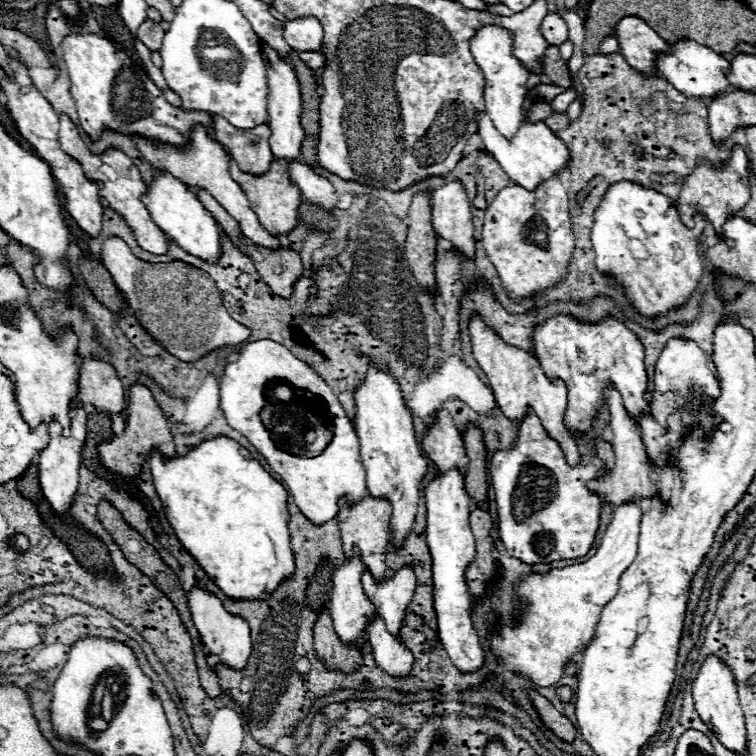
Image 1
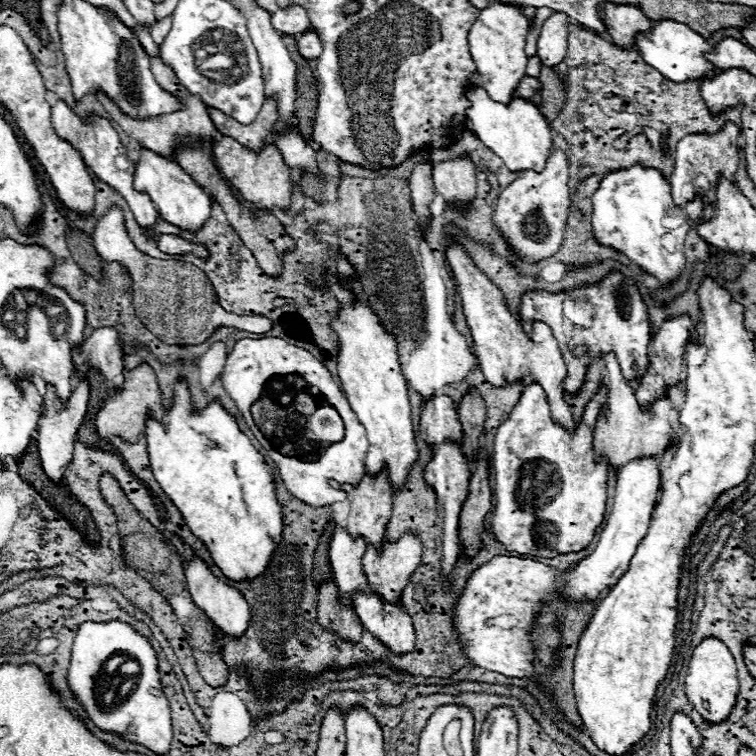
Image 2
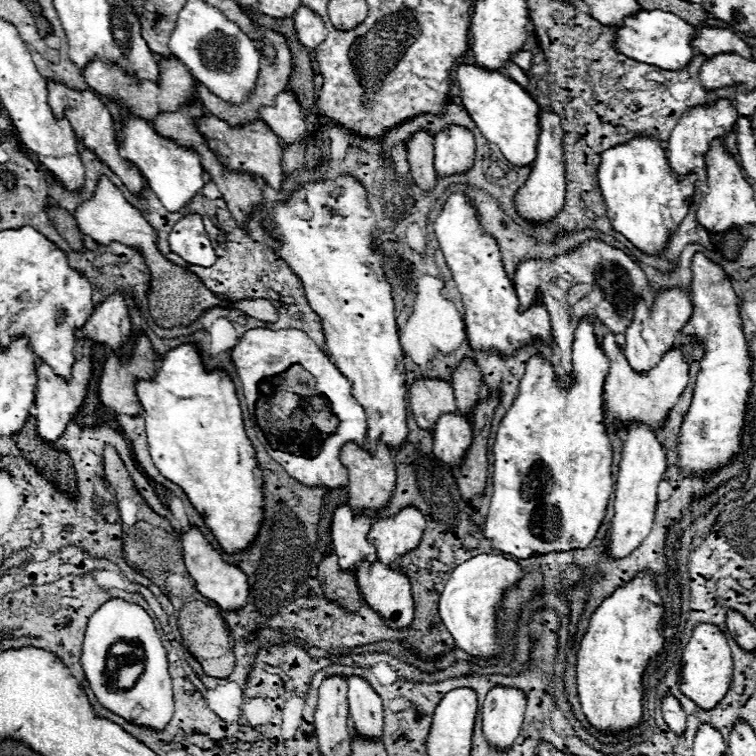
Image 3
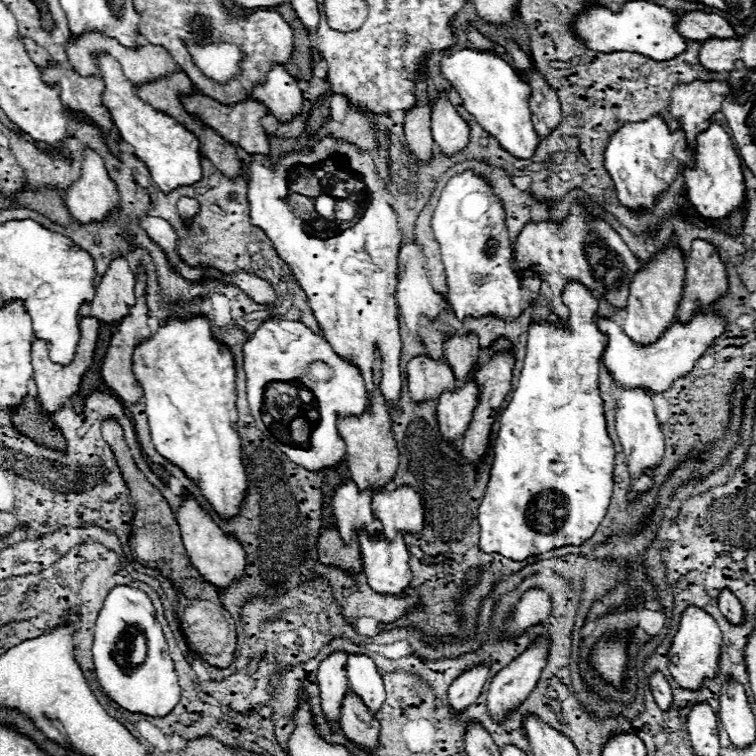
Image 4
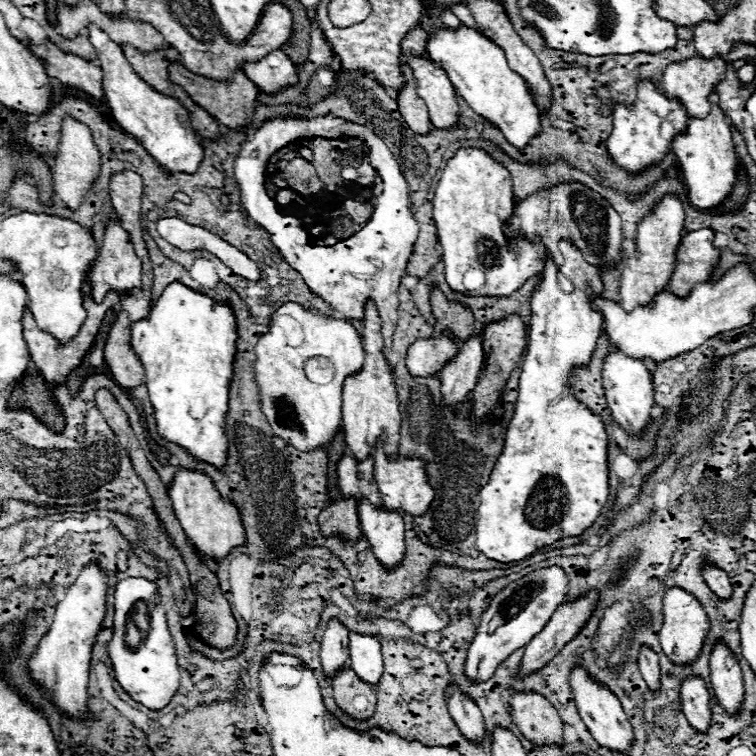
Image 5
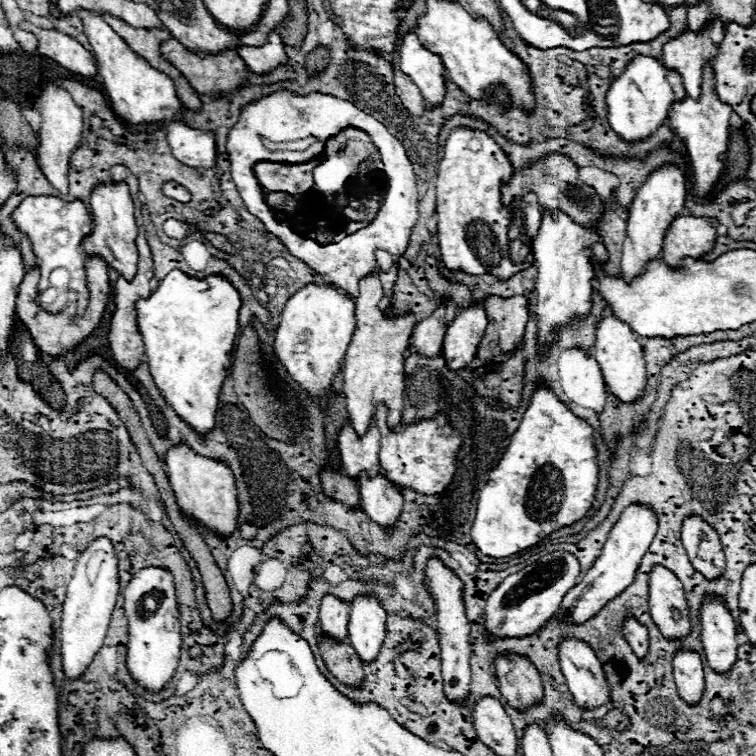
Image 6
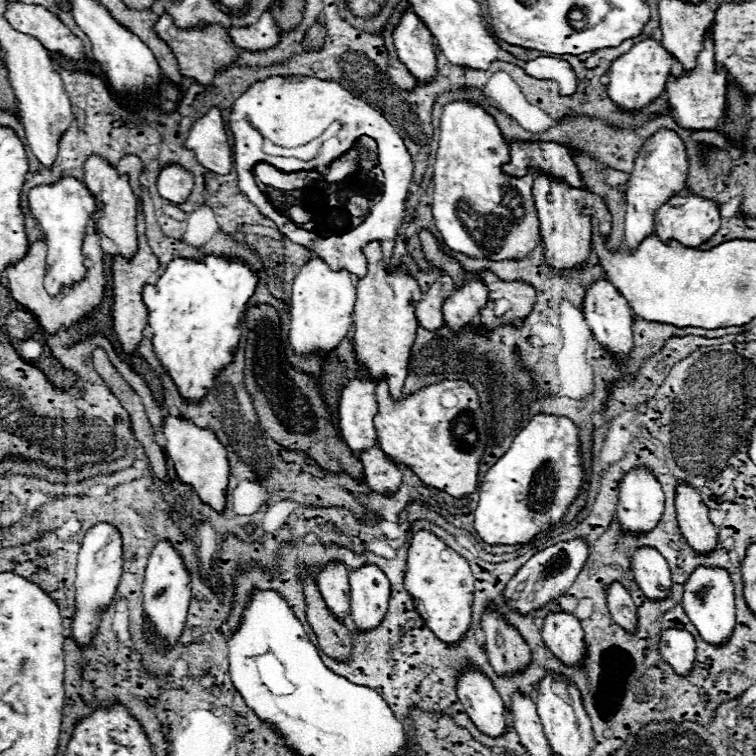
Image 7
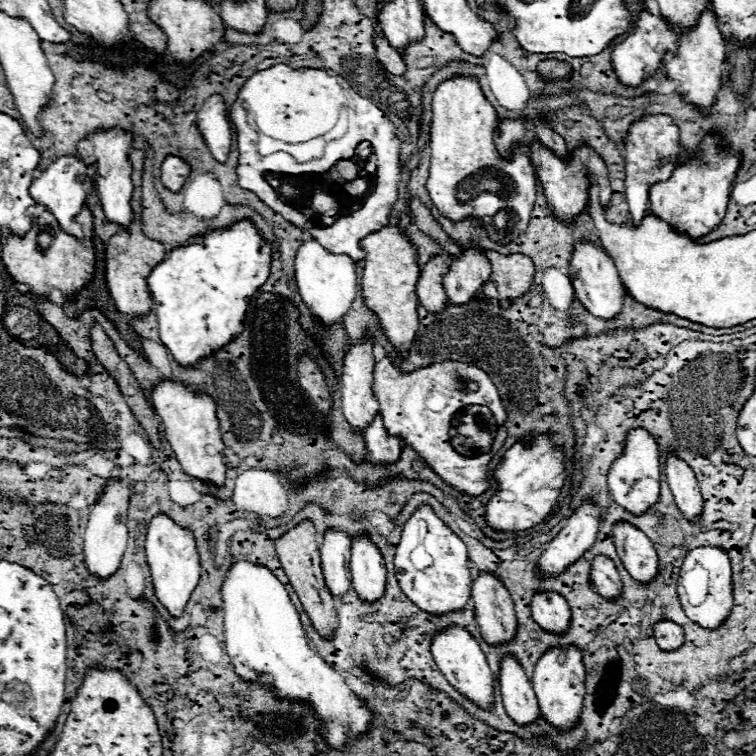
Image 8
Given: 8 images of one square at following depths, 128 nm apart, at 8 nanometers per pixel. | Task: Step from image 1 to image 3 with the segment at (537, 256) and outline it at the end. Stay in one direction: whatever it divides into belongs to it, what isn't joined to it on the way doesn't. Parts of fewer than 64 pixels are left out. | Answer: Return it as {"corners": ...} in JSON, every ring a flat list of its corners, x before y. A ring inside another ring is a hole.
{"corners":[[546,110,540,112,540,146,538,146,538,158,532,162,532,172,524,186,516,192,514,204,520,218,524,218,530,224,546,224,552,218,556,218,564,206,566,200,566,168,564,168,564,152,562,152,562,128,560,118]]}

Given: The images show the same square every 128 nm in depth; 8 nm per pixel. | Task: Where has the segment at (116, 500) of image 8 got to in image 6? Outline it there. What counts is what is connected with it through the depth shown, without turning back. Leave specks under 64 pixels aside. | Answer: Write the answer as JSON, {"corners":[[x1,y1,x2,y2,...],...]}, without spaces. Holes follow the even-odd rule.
{"corners":[[106,536,96,538,76,560,74,566,74,576,68,584,66,600,62,604,62,624,60,624,60,636,58,636,58,654,60,654,60,664,62,672,68,680,80,678,96,652,100,650,110,616,118,598,118,560,116,552]]}

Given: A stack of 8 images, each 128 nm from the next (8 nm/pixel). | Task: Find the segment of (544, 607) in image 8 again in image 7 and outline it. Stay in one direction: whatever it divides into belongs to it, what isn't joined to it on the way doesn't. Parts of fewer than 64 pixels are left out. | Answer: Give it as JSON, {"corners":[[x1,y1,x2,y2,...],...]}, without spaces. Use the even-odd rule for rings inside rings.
{"corners":[[548,614,542,626,542,638,550,652,568,668,576,668,586,658,586,642,580,622,572,614]]}

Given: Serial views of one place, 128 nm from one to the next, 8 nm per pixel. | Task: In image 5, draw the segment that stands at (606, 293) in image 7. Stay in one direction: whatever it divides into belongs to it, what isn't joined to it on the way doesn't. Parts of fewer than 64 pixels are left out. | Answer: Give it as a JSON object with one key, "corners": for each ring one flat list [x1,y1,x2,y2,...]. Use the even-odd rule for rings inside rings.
{"corners":[[610,350,604,368,602,368,602,380,606,390,606,400,610,406,610,412,620,428,624,428,628,434,642,434,648,424,652,422,652,406,654,406,654,386,652,386,652,374,646,370,644,362,624,356,618,350]]}

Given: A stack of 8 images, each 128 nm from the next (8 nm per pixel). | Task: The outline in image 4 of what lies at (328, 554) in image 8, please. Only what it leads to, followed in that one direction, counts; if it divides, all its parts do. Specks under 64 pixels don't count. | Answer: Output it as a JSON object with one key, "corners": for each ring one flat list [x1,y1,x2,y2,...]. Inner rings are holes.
{"corners":[[334,652,330,654,318,670,316,682,320,690,320,706,328,724,340,722,342,696,348,692,348,676,346,676,346,654]]}

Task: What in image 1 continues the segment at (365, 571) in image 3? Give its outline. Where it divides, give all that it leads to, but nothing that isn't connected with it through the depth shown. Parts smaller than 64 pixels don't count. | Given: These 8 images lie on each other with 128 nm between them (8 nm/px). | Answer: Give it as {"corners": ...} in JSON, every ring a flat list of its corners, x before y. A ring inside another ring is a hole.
{"corners":[[380,616,368,626,366,636,372,646,374,662,378,664,378,668,382,668,392,678,406,678,412,672,414,658,410,650,406,650,400,638,388,634]]}

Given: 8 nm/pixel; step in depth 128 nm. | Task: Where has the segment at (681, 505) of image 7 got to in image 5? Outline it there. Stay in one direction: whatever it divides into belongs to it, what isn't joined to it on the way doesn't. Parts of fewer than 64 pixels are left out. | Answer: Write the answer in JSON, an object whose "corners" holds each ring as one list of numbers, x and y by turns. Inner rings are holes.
{"corners":[[706,566,702,572,706,584,710,586,710,590,720,598,720,600,730,600,732,596,732,584,728,580,728,574,714,568,714,566]]}

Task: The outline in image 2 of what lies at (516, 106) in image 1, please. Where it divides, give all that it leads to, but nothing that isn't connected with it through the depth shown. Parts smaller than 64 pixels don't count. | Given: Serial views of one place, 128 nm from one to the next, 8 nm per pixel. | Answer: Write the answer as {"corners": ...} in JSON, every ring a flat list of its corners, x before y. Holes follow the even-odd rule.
{"corners":[[490,2,490,6,480,12,478,20,470,28,470,34,468,34,470,56,474,58,474,62,478,66,478,80,482,84,482,88,486,88,486,92,492,100,510,104,520,80,526,76,528,58,524,52,524,44,526,44,526,36,528,36,528,26,530,24,520,14,518,6]]}

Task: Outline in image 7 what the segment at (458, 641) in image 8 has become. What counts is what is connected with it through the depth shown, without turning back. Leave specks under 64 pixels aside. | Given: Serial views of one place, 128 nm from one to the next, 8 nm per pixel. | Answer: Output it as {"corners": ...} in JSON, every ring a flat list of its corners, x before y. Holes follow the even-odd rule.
{"corners":[[468,672,458,678,458,700,482,734,498,738,506,732,504,702,484,674]]}

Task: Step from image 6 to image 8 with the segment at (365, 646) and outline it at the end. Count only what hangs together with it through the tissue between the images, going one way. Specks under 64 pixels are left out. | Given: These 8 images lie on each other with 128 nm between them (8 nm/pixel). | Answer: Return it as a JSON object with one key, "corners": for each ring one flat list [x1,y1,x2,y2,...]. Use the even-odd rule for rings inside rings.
{"corners":[[360,536,360,540,352,542,350,556,350,574,352,588,360,600,374,602,380,600,386,592,386,564,380,550]]}

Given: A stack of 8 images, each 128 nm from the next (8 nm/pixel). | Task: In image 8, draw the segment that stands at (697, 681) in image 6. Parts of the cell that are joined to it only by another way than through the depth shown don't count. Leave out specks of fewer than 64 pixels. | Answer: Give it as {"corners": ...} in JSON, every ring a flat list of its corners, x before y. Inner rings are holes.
{"corners":[[660,620,654,626,654,638,662,650,672,652,684,644,684,630,672,620]]}

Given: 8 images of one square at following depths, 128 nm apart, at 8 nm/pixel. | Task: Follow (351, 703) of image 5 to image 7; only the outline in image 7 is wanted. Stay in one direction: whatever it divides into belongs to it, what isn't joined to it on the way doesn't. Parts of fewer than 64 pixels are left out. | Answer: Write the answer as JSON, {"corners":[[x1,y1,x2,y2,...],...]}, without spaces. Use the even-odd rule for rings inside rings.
{"corners":[[314,580,304,582,304,598,306,598,306,618,318,638,318,646,326,656,334,656,334,660,350,660,352,640,348,628,338,622,330,610,326,608,318,586]]}

